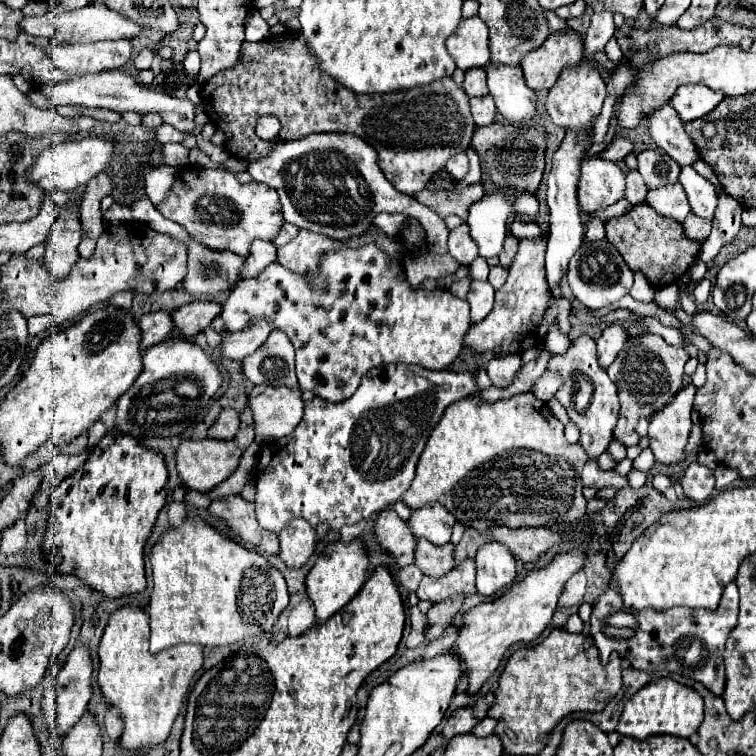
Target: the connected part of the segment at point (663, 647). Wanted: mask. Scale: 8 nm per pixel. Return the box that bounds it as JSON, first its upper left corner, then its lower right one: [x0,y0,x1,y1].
[591,582,739,696]

